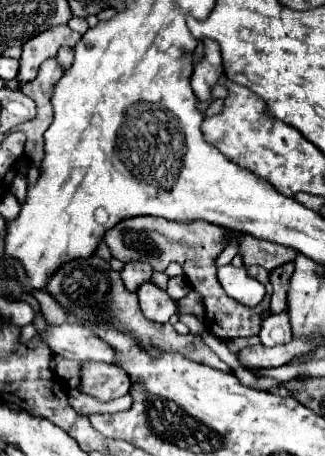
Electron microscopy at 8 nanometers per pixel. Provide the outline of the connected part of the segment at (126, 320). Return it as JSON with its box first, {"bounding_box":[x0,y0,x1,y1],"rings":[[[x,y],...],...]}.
{"bounding_box":[47,256,231,372],"rings":[[[91,256],[87,260],[75,260],[69,262],[67,266],[61,266],[55,274],[55,278],[51,278],[47,292],[75,318],[83,320],[83,322],[93,322],[93,324],[111,324],[115,330],[125,330],[125,334],[131,334],[135,338],[137,344],[141,344],[145,350],[153,350],[155,354],[163,354],[163,352],[179,352],[181,356],[193,360],[193,362],[201,362],[207,366],[215,366],[217,370],[223,372],[231,372],[231,368],[201,340],[201,336],[181,336],[175,332],[175,328],[171,324],[155,324],[155,322],[147,322],[147,318],[143,318],[139,302],[137,302],[137,294],[129,292],[121,280],[121,274],[111,274],[111,266],[109,262]]]}

